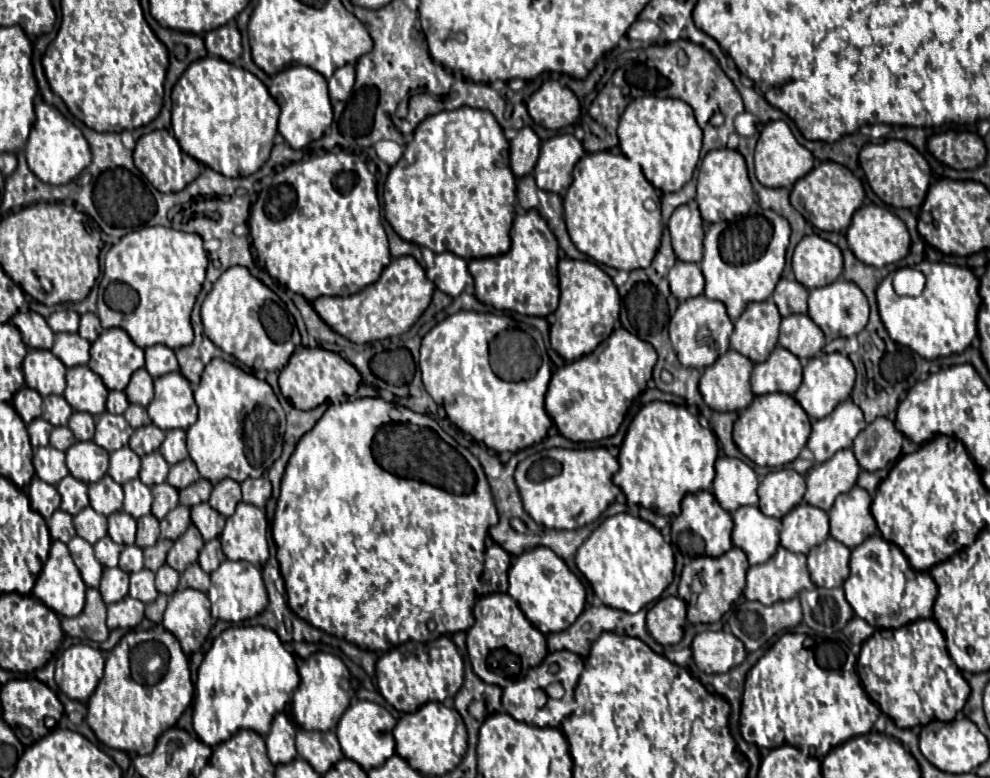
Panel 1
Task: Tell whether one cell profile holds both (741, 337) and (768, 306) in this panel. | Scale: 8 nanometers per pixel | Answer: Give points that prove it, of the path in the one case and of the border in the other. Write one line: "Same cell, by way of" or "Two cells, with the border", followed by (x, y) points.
Same cell, by way of (764, 333)

